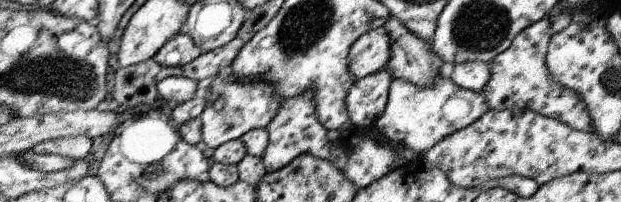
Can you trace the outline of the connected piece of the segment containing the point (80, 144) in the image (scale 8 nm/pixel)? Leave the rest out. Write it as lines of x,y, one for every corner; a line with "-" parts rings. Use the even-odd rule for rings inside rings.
83,134
71,135
67,138
55,138
39,142
32,147
33,152
38,154
55,154
72,160
83,160
89,158
92,139

